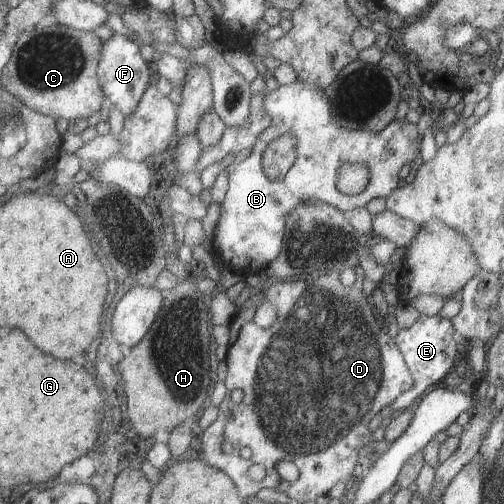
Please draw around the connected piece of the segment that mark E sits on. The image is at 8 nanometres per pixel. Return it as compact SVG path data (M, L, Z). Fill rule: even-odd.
M419 315L417 321L406 330L399 330L397 336L393 339L399 352L402 354L406 367L414 380L413 386L404 393L399 394L391 405L393 414L401 409L405 409L417 396L423 394L429 386L439 382L441 378L453 370L453 360L459 348L457 348L457 336L449 319L438 318L437 315L426 317Z

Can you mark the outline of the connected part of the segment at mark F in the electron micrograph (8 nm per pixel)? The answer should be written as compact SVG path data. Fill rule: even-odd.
M113 33L107 40L102 41L101 52L97 68L98 82L102 83L109 102L121 111L123 117L127 116L148 87L151 66L141 57L139 43L119 33Z

